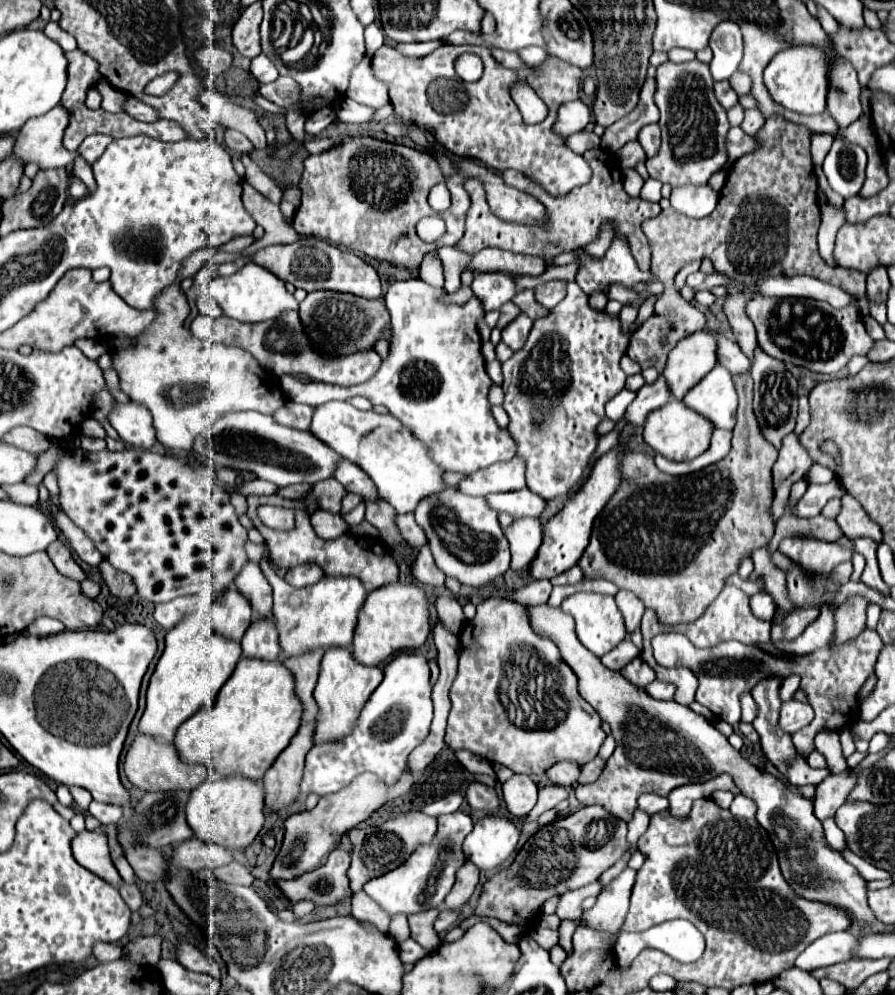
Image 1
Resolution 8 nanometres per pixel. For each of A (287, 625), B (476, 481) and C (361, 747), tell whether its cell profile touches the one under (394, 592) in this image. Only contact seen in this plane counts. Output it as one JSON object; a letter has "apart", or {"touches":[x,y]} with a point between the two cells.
{"A":{"touches":[356,620]},"B":"apart","C":{"touches":[391,657]}}

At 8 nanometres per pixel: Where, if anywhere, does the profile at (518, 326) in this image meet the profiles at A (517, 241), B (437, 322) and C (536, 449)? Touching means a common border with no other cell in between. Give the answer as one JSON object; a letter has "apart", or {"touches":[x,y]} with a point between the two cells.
{"A":"apart","B":"apart","C":{"touches":[526,338]}}

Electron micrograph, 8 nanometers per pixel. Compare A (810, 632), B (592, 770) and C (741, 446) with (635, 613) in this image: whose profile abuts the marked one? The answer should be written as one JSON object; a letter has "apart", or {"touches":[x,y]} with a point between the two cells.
{"A":"apart","B":"apart","C":{"touches":[635,594]}}

